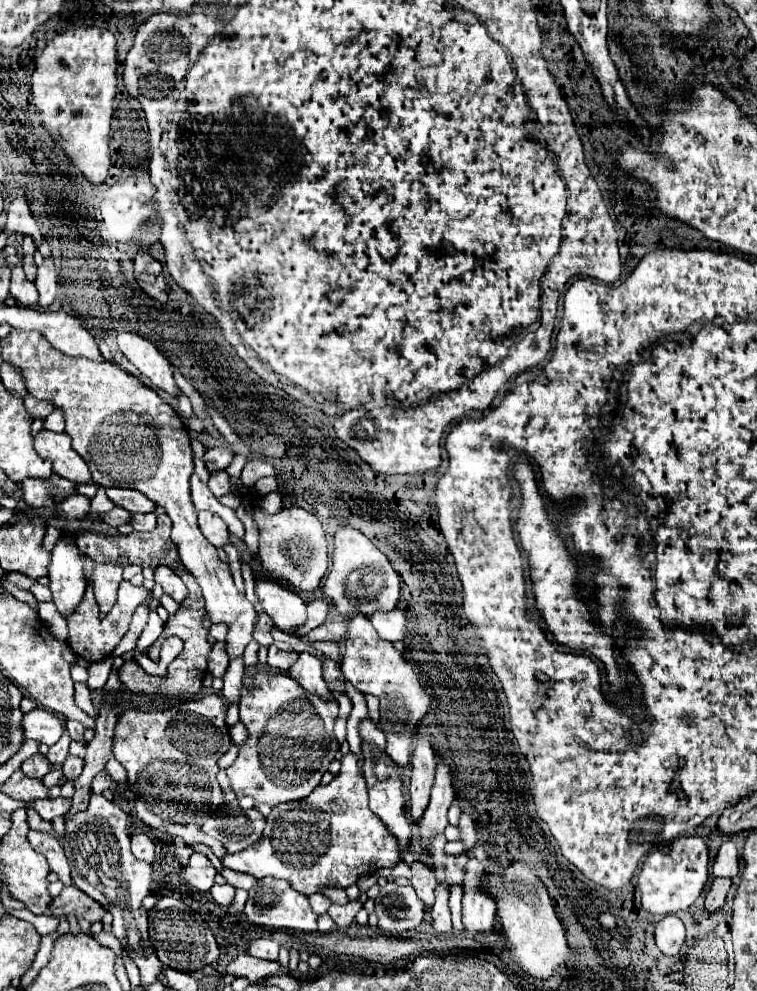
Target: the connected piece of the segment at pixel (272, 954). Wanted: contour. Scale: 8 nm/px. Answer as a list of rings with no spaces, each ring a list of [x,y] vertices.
[[[264,937],[264,939],[254,939],[248,947],[248,955],[266,959],[266,961],[278,961],[278,943]]]

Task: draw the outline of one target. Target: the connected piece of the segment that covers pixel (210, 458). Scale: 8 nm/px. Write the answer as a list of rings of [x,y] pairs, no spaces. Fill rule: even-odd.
[[[212,445],[204,453],[204,465],[206,465],[208,473],[226,471],[226,467],[232,463],[232,459],[234,459],[234,453],[222,445]]]

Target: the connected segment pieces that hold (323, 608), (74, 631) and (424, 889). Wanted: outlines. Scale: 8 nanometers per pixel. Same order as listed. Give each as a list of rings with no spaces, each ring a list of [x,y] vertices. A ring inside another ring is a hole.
[[[326,597],[312,599],[308,603],[308,619],[306,619],[306,623],[298,625],[298,629],[294,629],[294,635],[302,637],[302,635],[310,633],[312,629],[316,629],[320,623],[324,623],[324,619],[328,615],[328,609],[330,609],[330,603],[326,601]]]
[[[122,581],[120,583],[120,589],[118,589],[118,601],[116,605],[112,607],[112,611],[100,621],[98,619],[98,603],[94,601],[94,593],[92,593],[92,583],[88,583],[86,587],[86,593],[84,593],[84,599],[82,603],[74,609],[74,613],[70,613],[66,617],[68,621],[68,647],[82,659],[90,661],[90,663],[96,663],[96,661],[102,661],[104,657],[108,657],[114,647],[120,643],[120,639],[126,635],[128,627],[130,627],[130,619],[132,619],[132,613],[136,611],[136,607],[148,599],[148,591],[144,587],[134,587],[130,585],[128,581]]]
[[[416,859],[408,861],[408,865],[412,869],[412,879],[410,881],[412,881],[412,887],[416,889],[416,895],[424,899],[424,909],[431,909],[434,905],[434,889],[438,885],[438,881],[434,877],[434,871],[428,865],[424,865]]]

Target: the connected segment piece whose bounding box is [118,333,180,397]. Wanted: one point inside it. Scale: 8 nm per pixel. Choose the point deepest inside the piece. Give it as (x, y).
(143, 354)

